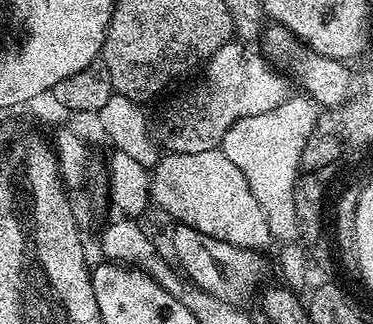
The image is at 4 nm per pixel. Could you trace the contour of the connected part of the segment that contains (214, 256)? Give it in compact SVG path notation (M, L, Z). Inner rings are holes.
M174 223L173 252L180 271L192 283L198 284L207 294L215 294L223 302L238 306L248 305L257 283L265 276L265 260L260 251L231 246L231 242L219 242L186 224ZM181 263L181 264L180 264Z

